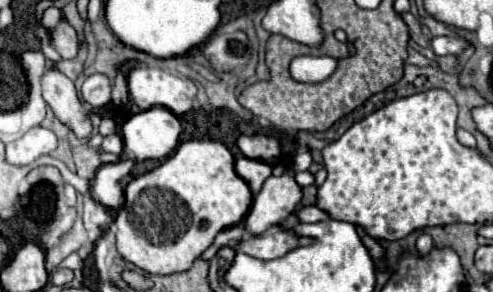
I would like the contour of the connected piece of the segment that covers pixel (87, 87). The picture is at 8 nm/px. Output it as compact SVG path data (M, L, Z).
M101 73L89 75L83 83L81 95L95 109L107 105L111 101L111 81L109 81L109 77L101 75Z

